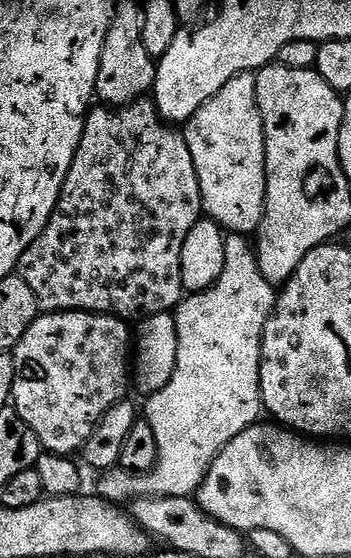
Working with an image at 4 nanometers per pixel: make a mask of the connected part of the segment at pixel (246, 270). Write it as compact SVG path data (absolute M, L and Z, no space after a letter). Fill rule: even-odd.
M253 247L224 250L224 274L205 292L187 295L176 309L174 321L178 327L178 361L176 370L164 390L149 393L144 418L156 434L158 458L148 472L122 472L122 496L126 502L143 496L193 497L212 462L222 448L244 430L259 423L263 415L260 394L260 366L262 365L262 331L266 319L274 310L275 285L262 277L258 258Z

